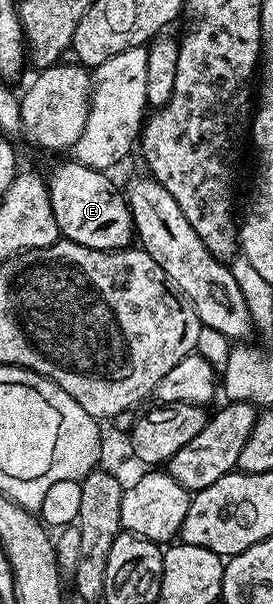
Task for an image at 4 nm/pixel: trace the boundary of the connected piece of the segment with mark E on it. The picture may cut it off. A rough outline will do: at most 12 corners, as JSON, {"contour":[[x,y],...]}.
{"contour":[[69,160],[49,175],[61,237],[125,250],[130,206],[109,173]]}

